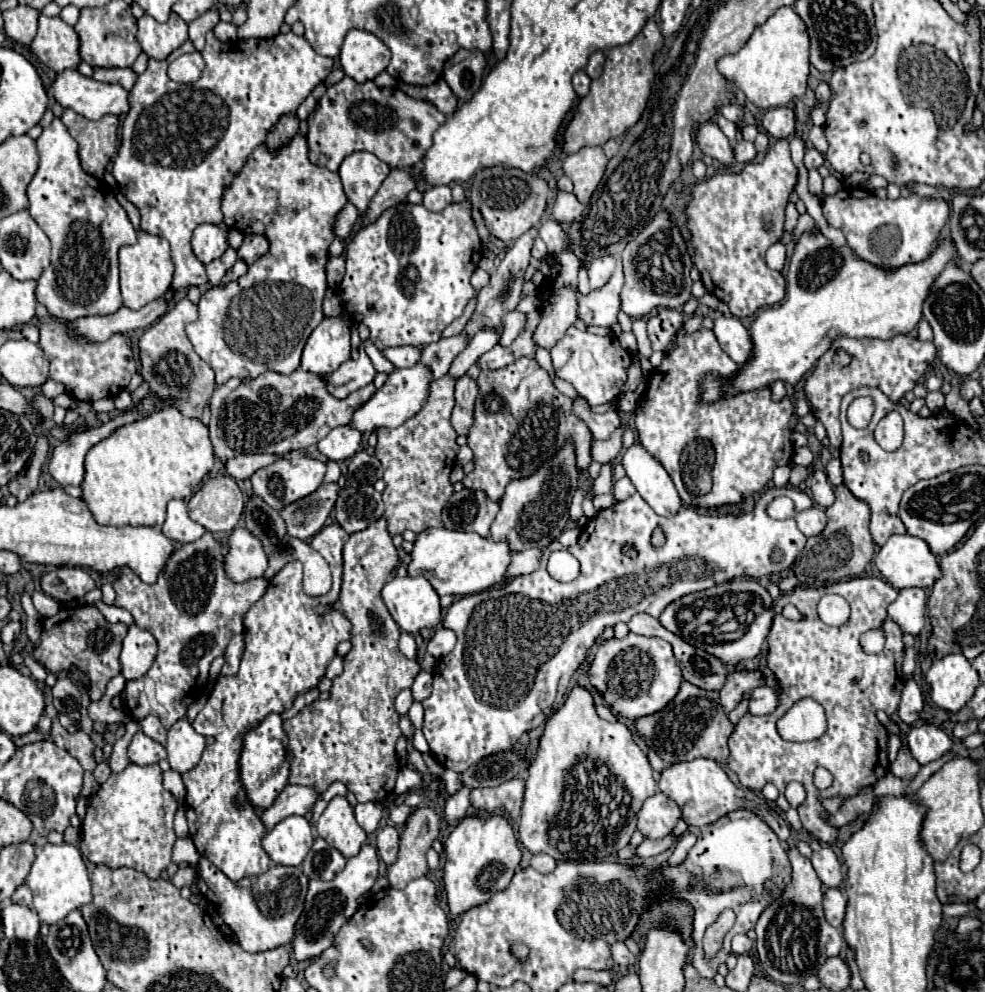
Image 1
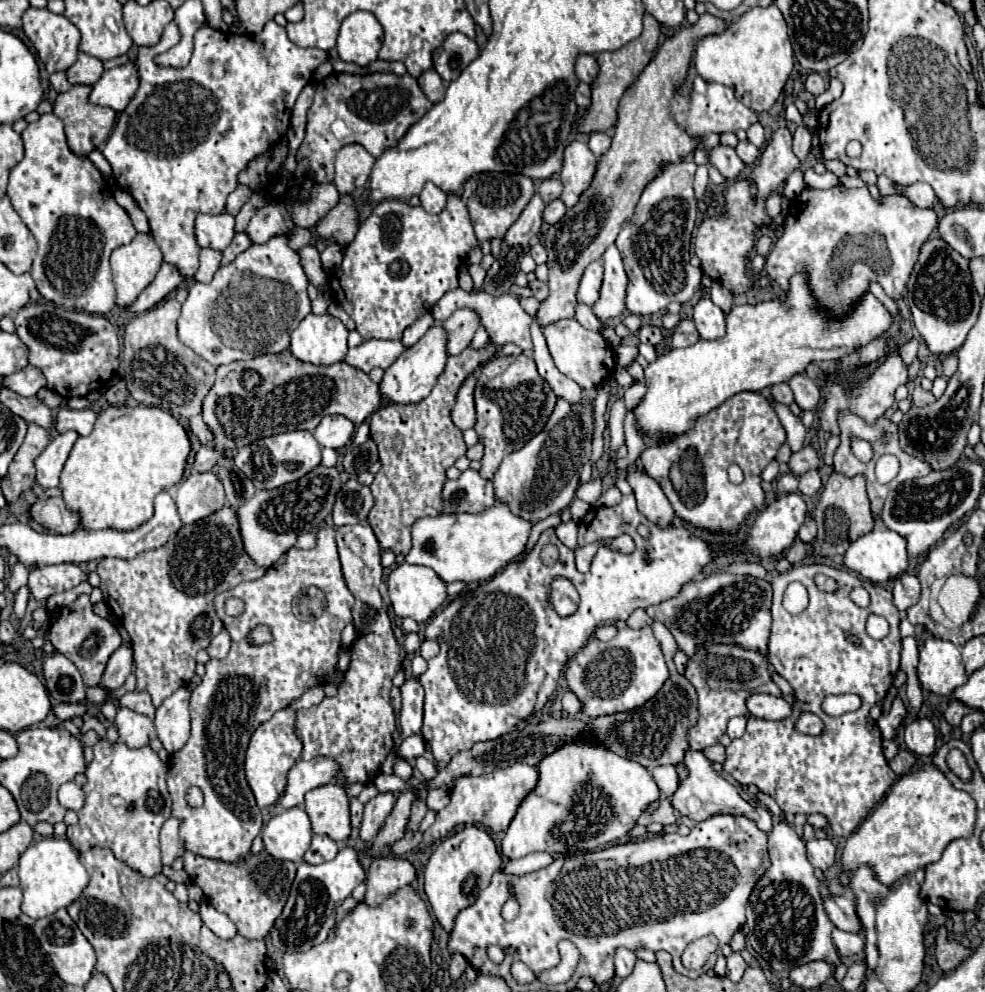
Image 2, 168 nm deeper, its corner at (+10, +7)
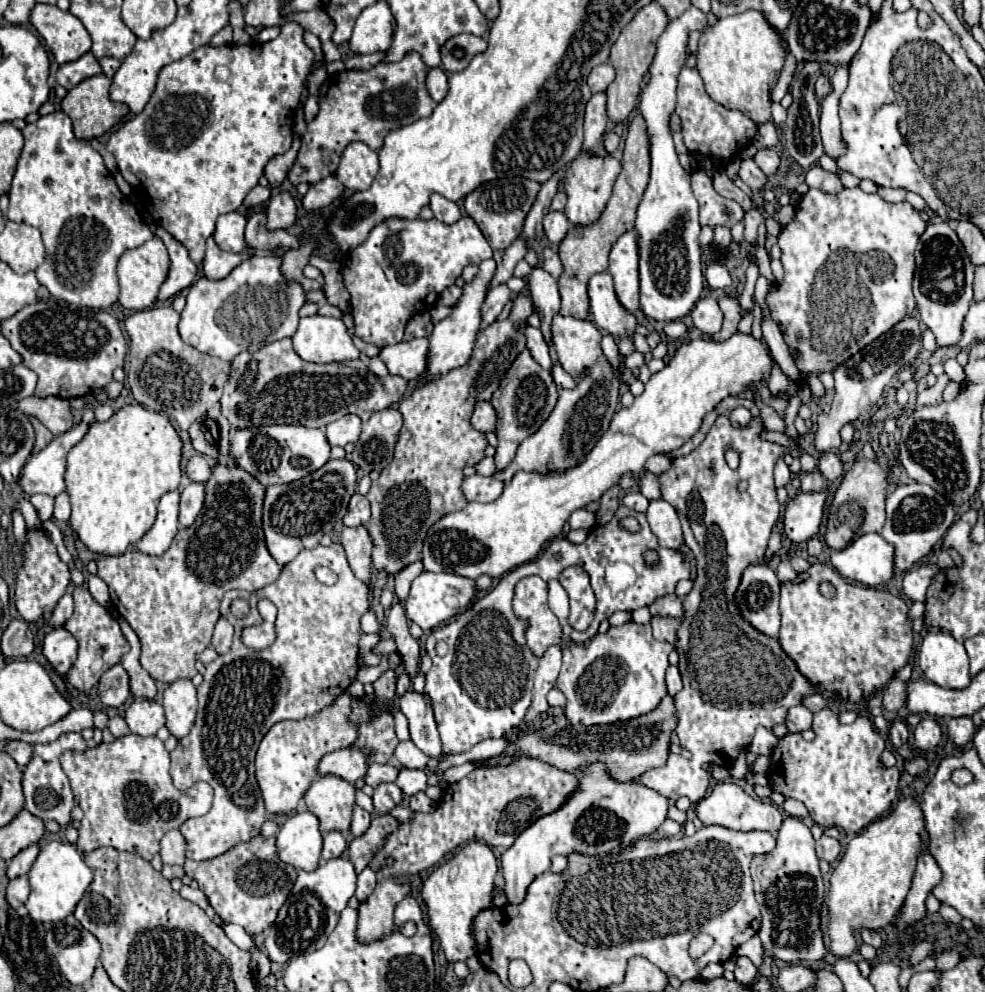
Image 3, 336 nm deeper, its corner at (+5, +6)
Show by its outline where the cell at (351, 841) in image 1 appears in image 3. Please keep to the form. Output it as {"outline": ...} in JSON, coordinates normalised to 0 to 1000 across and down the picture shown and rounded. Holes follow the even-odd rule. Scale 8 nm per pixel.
{"outline":[[[326,781],[318,787],[308,805],[312,818],[324,826],[328,840],[354,836],[360,807],[360,793],[354,787],[342,781]]]}

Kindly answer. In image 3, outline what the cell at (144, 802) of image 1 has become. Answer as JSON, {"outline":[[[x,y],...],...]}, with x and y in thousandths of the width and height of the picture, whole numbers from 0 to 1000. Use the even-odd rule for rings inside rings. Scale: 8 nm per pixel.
{"outline":[[[125,741],[115,749],[103,749],[96,753],[88,753],[86,757],[66,757],[62,761],[62,775],[66,777],[78,811],[84,818],[82,836],[78,856],[82,860],[90,860],[98,854],[117,854],[121,858],[139,860],[145,866],[153,868],[153,864],[161,858],[161,848],[172,836],[182,836],[186,828],[192,824],[204,824],[212,818],[216,807],[216,795],[208,789],[200,789],[192,797],[182,797],[174,789],[172,781],[172,759],[165,753],[165,747],[157,741],[143,743],[143,741]]]}

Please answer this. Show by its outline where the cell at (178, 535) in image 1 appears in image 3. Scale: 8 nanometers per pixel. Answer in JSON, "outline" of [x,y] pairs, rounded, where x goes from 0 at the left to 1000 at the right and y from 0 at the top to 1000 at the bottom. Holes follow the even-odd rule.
{"outline":[[[172,495],[161,505],[161,517],[155,531],[137,549],[151,559],[163,559],[172,553],[176,541],[180,539],[180,519],[182,519],[182,495]]]}

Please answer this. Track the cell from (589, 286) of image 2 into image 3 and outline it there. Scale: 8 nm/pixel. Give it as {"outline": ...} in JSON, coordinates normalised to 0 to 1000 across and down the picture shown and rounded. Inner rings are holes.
{"outline":[[[606,275],[598,283],[598,303],[606,330],[622,340],[628,340],[626,348],[630,362],[641,358],[645,354],[643,338],[647,330],[647,320],[628,305],[622,291],[622,279],[618,275]]]}

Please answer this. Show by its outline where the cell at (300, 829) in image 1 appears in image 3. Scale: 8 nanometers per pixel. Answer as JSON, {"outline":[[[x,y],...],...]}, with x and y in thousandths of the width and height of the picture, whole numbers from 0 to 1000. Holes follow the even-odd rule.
{"outline":[[[314,818],[299,820],[287,830],[281,842],[281,860],[287,870],[318,878],[326,868],[326,848],[322,824]]]}

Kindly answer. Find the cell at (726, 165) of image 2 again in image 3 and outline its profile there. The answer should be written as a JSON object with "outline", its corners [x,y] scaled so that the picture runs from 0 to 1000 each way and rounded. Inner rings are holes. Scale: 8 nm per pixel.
{"outline":[[[764,160],[752,162],[750,178],[752,178],[752,182],[758,184],[764,193],[773,193],[773,191],[779,186],[779,176],[769,168],[769,164],[766,164]]]}

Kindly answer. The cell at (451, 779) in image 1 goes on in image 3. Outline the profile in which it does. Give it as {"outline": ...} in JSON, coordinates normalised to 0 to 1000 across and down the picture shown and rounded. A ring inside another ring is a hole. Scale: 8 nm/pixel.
{"outline":[[[413,697],[405,703],[405,715],[415,727],[417,747],[436,763],[448,763],[448,745],[440,725],[436,703],[423,697]]]}

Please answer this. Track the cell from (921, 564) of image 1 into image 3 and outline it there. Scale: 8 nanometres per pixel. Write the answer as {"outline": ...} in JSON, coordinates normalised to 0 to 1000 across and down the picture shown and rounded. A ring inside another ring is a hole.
{"outline":[[[880,537],[864,545],[860,553],[844,555],[844,570],[858,584],[890,592],[909,580],[907,549],[892,537]]]}

